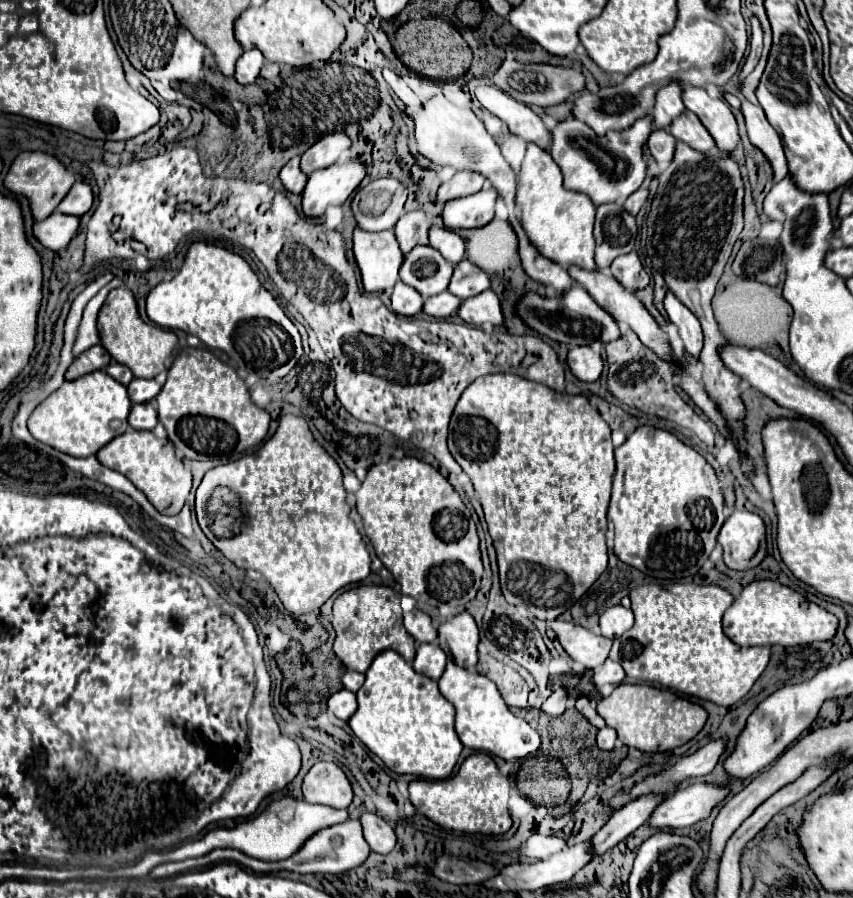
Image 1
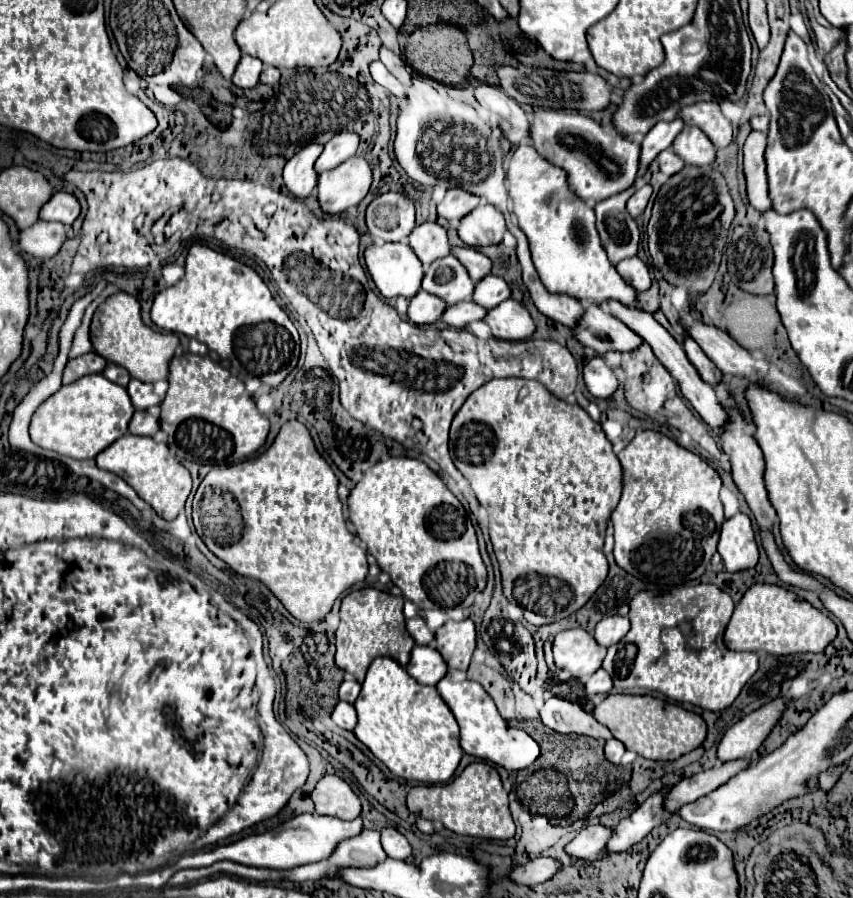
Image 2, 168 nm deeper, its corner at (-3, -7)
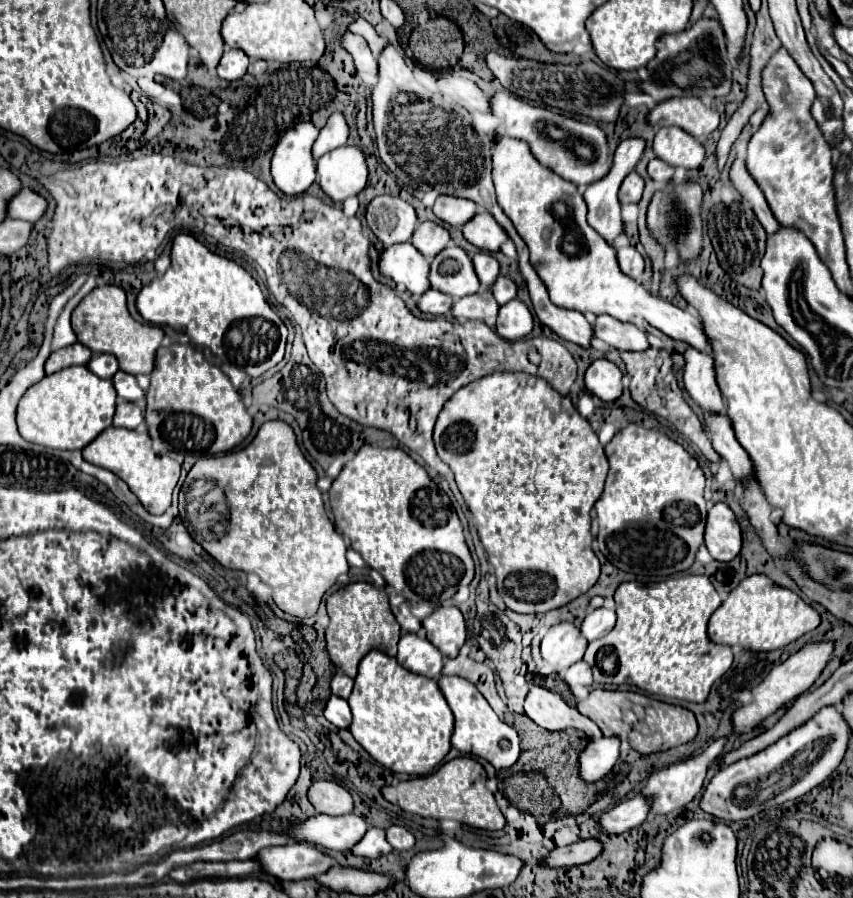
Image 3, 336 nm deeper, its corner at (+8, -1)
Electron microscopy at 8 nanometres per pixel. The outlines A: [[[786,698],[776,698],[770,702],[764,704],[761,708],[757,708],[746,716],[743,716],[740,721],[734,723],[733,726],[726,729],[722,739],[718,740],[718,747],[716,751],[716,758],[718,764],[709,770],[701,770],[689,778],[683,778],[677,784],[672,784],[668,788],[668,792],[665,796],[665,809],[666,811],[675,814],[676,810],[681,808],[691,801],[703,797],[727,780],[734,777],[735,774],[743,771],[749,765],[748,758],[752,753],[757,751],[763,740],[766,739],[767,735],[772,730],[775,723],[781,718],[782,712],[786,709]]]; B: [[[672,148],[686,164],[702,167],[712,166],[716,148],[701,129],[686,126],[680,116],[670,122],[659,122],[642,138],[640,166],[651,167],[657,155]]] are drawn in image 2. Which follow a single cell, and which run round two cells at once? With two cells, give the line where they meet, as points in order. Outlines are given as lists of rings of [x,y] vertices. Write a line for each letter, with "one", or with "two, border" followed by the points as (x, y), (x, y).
A: two, border (747, 759), (739, 758), (718, 764)
B: two, border (685, 125), (671, 143), (672, 147)

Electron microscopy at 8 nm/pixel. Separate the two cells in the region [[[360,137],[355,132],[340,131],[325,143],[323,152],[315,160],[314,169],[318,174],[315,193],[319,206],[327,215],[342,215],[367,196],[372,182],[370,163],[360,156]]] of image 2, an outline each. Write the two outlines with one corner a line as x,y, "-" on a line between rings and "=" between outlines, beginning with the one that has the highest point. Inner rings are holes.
340,131
325,143
323,152
315,160
314,169
317,174
331,171
339,167
347,158
358,155
360,148
360,137
355,132
=
359,154
347,158
339,167
318,174
315,193
327,215
342,215
367,196
372,182
370,163

